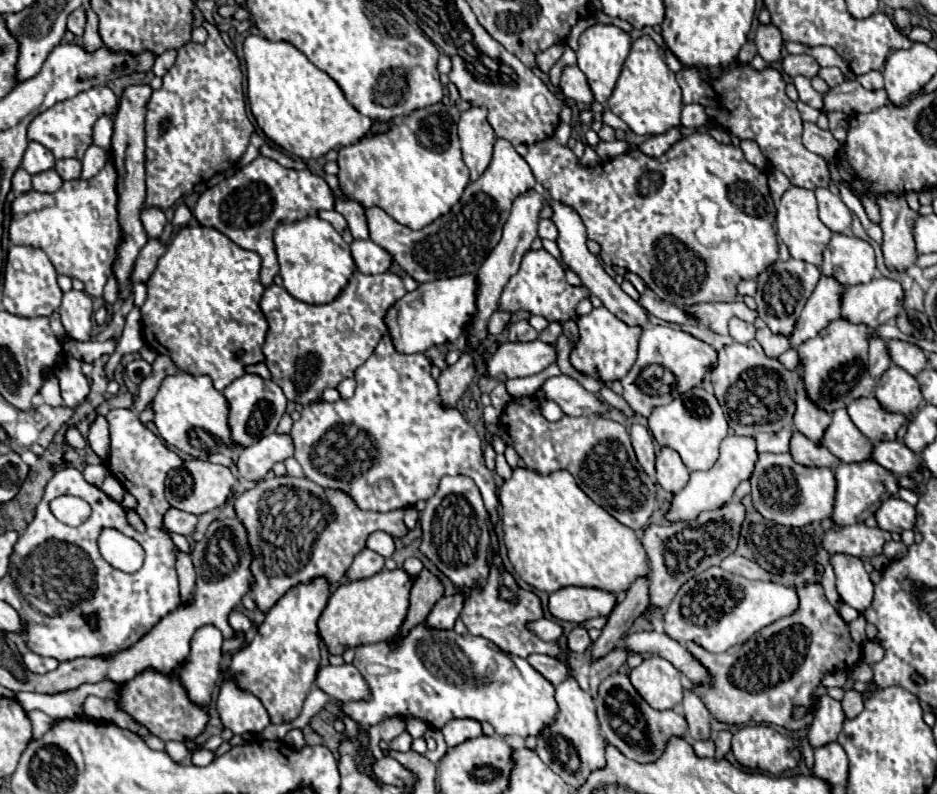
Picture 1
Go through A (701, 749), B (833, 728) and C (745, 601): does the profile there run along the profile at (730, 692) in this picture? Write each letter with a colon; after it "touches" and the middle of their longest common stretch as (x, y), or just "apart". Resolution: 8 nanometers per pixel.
A: apart
B: touches (813, 717)
C: touches (782, 616)

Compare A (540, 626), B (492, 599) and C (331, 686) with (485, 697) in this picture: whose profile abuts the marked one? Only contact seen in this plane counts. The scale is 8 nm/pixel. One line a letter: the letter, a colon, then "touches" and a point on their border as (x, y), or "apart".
A: apart
B: touches (497, 646)
C: touches (365, 682)

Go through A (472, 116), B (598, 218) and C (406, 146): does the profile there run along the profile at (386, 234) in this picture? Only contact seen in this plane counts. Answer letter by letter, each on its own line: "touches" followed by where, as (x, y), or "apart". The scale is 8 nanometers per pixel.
A: touches (488, 164)
B: touches (531, 171)
C: touches (426, 224)

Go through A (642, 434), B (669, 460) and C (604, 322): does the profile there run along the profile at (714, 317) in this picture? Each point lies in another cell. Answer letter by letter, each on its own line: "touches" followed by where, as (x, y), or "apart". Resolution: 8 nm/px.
A: apart
B: apart
C: apart

